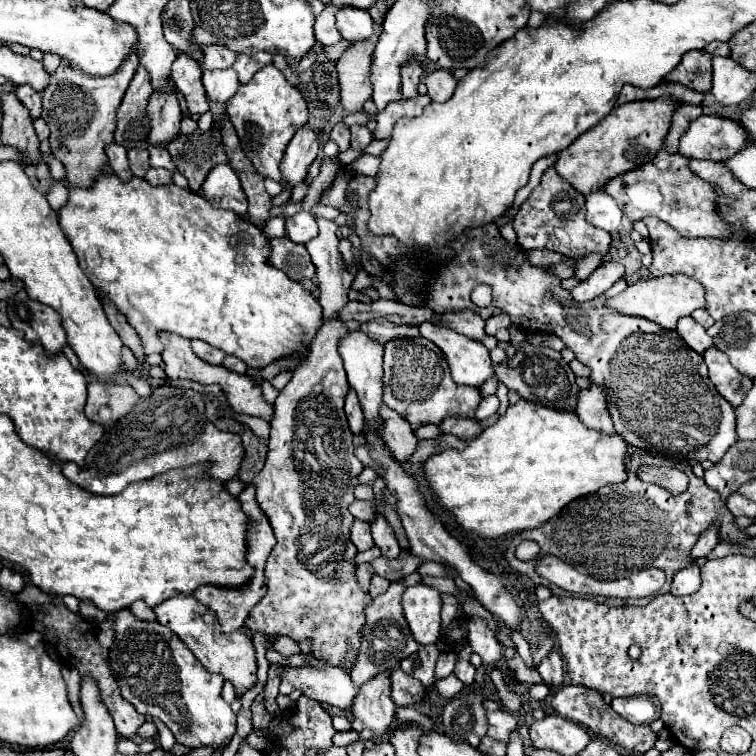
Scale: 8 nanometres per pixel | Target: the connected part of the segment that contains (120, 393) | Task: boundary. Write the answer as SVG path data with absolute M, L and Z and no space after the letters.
M93 380L87 388L87 404L85 416L105 428L113 426L119 418L123 418L139 400L137 392L125 382L101 382Z

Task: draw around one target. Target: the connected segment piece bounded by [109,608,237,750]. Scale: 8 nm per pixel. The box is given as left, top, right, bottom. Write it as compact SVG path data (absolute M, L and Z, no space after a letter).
M127 608L113 614L115 640L109 652L113 674L119 682L121 696L131 702L143 716L159 718L187 748L227 746L235 734L235 712L221 698L223 676L207 672L193 652L163 624L141 622Z

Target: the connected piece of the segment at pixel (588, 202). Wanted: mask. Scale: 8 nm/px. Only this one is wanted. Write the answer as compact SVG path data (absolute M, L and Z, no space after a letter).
M597 190L585 196L585 220L589 224L607 232L617 232L621 228L621 218L621 208L611 200L611 196L607 196L607 192Z

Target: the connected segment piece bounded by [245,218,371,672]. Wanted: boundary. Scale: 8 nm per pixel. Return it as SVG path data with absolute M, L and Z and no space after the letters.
M317 218L319 236L305 244L311 260L317 268L319 278L319 304L323 306L323 326L317 338L311 342L311 352L307 360L295 368L289 384L279 392L275 400L275 414L271 420L271 438L269 438L269 454L265 468L259 476L255 476L255 496L257 504L263 508L265 516L271 520L271 528L275 532L277 544L271 550L271 556L265 564L265 580L267 594L253 606L245 626L255 634L261 632L265 636L289 636L297 642L311 640L311 654L329 664L339 666L345 672L351 672L343 666L347 652L357 656L361 630L365 624L365 608L371 604L371 596L363 592L355 580L355 556L357 548L351 544L351 524L353 516L349 506L355 496L353 490L359 484L359 474L363 472L363 464L353 454L353 434L347 426L347 418L343 412L343 400L349 392L347 376L343 370L343 360L337 352L339 342L347 336L347 328L339 318L339 310L349 302L347 292L353 282L353 276L343 268L343 256L337 250L339 238L335 236L337 226L331 220Z

